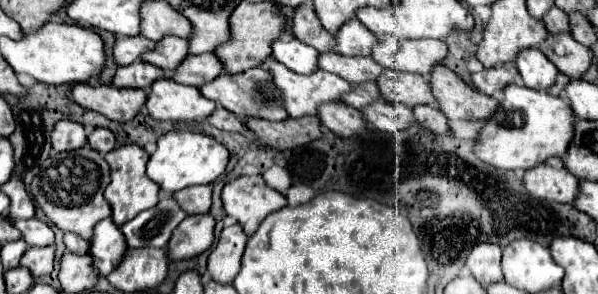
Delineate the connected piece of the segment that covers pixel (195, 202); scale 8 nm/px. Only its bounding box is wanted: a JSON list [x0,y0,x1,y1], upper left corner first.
[173,186,211,214]

